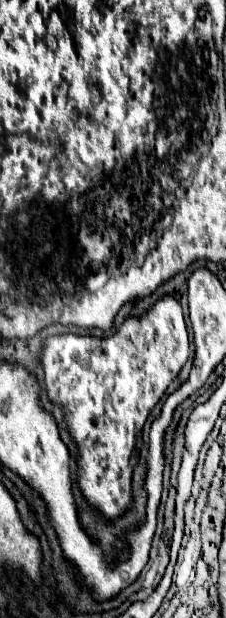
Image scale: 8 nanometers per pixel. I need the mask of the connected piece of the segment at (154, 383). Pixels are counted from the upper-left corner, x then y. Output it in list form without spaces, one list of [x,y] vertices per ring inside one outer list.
[[[163,295],[149,311],[145,311],[139,317],[127,317],[123,321],[123,325],[117,330],[117,333],[111,335],[111,337],[103,337],[103,339],[99,339],[99,337],[87,337],[87,335],[55,335],[55,337],[47,337],[45,351],[43,351],[45,385],[47,385],[47,391],[49,391],[51,401],[59,403],[65,409],[65,417],[67,417],[69,431],[75,437],[77,447],[79,447],[79,467],[81,467],[81,471],[79,471],[77,483],[79,483],[83,495],[87,497],[87,501],[91,505],[95,505],[109,519],[121,515],[131,505],[131,473],[133,473],[133,465],[137,463],[137,453],[135,451],[137,451],[137,445],[141,441],[143,423],[145,423],[149,411],[155,407],[155,403],[163,397],[163,393],[169,387],[169,383],[179,375],[181,367],[187,363],[187,355],[189,355],[189,339],[187,339],[187,329],[185,329],[185,321],[183,321],[183,309],[181,309],[179,301],[173,295]]]

